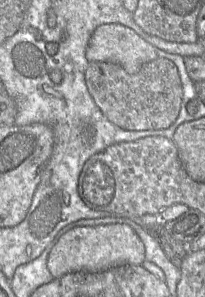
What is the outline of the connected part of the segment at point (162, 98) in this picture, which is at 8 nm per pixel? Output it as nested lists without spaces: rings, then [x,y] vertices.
[[[157,58],[144,64],[135,74],[127,73],[120,65],[110,62],[90,62],[85,71],[85,82],[96,105],[114,125],[129,131],[166,129],[179,115],[183,87],[176,65],[169,59]]]

